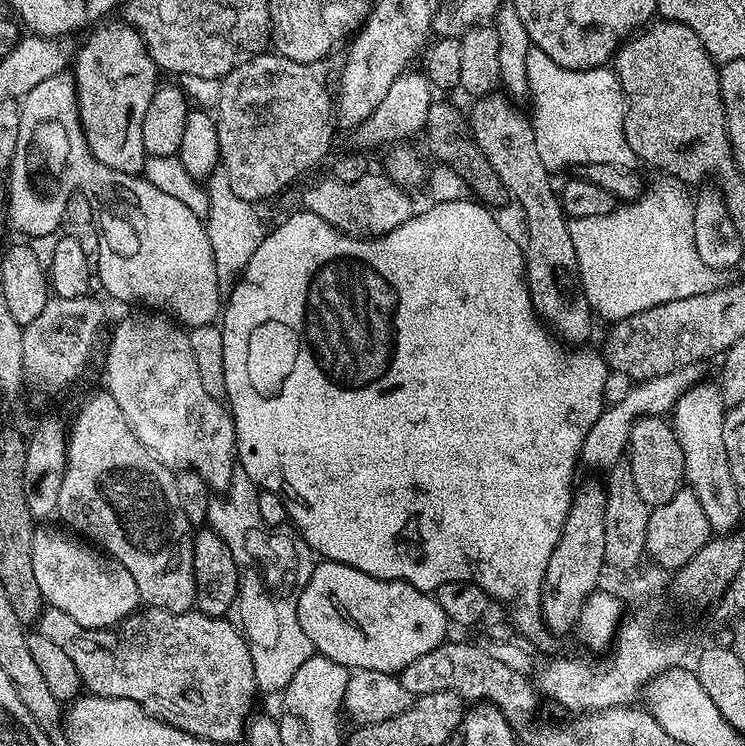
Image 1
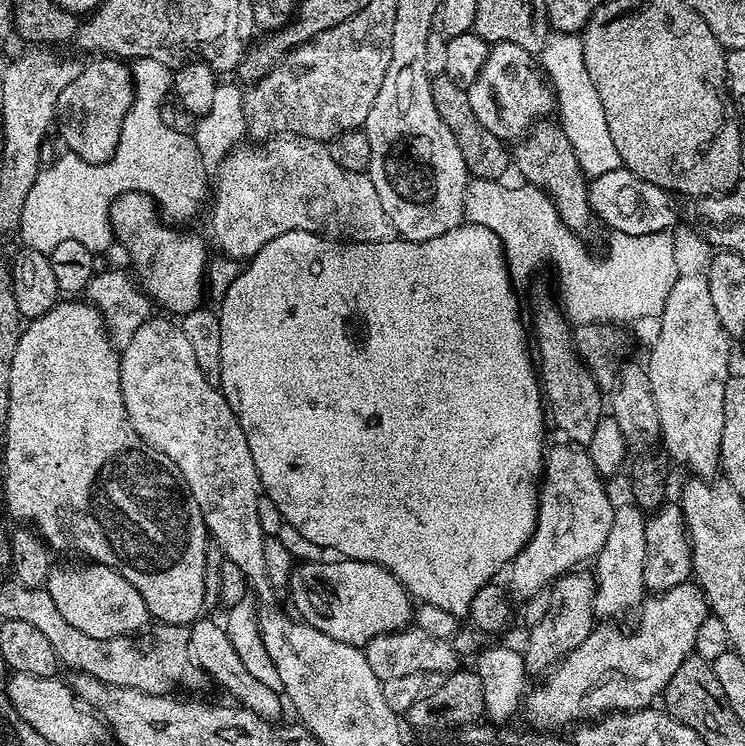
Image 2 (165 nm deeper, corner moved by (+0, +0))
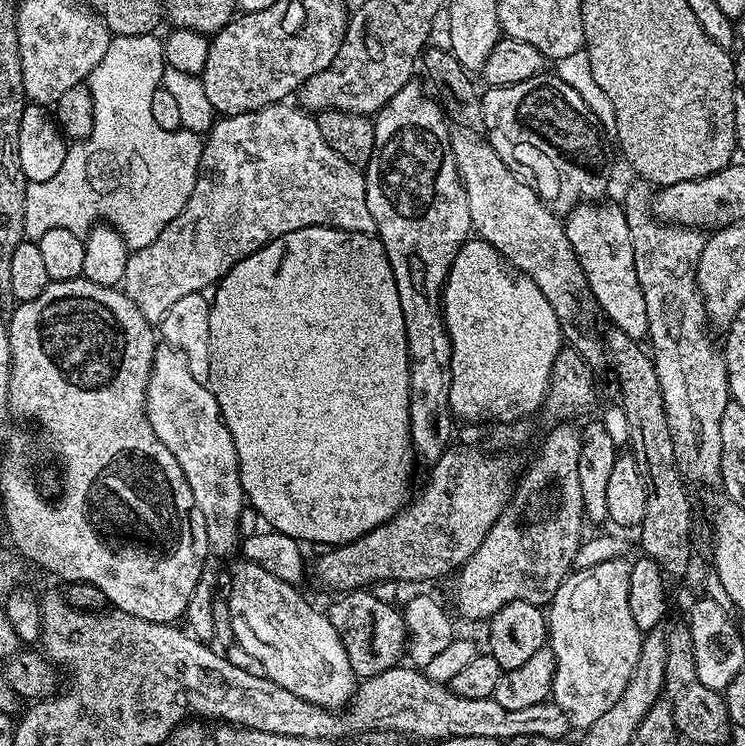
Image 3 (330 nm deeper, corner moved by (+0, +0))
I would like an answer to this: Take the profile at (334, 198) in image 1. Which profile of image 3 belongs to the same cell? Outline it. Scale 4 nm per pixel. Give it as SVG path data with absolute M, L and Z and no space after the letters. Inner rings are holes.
M295 103L271 104L253 112L243 112L237 116L225 116L217 119L213 123L212 129L206 134L202 158L200 159L200 169L194 182L194 190L190 194L182 214L178 214L178 218L174 218L174 222L170 222L170 226L166 226L166 230L162 230L162 234L158 234L158 238L154 238L154 242L150 242L150 246L135 249L129 255L124 267L122 290L130 297L134 306L146 319L150 322L159 322L166 314L166 310L170 310L170 306L174 306L174 302L178 302L178 298L186 298L186 294L211 289L242 258L254 254L262 246L266 246L271 240L282 234L290 234L294 230L302 230L303 228L334 228L341 229L344 232L373 235L376 231L376 223L366 203L364 178L365 173L361 169L346 162L340 154L336 154L334 150L330 149L329 143L322 137L322 130L318 130L316 116L309 114Z

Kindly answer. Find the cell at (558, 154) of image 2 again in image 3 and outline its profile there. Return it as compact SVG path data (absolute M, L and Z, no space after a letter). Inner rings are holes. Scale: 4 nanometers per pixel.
M581 202L567 213L564 220L566 238L570 238L570 246L582 266L588 279L590 290L596 299L596 307L601 313L609 316L611 327L622 330L630 338L643 341L648 334L646 318L646 298L642 298L642 286L638 282L638 270L634 270L634 246L630 238L630 226L624 217L624 209L619 203Z

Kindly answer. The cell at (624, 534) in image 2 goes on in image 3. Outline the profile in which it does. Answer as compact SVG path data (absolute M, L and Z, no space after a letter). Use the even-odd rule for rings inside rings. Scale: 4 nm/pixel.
M627 559L599 562L590 569L573 570L558 586L552 603L547 605L548 621L547 647L552 649L556 669L552 674L550 700L561 711L567 723L577 730L585 730L597 721L606 710L614 706L626 688L628 680L638 662L642 633L634 626L628 602L630 590L630 564Z

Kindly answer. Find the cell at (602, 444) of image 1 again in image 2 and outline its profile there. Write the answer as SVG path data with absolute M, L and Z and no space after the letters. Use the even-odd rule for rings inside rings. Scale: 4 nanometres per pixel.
M559 442L547 449L544 457L544 470L540 490L540 509L536 519L536 529L528 545L516 556L510 565L512 577L506 580L506 587L516 602L525 602L539 592L545 591L556 583L560 577L570 571L579 569L583 560L591 561L600 555L602 546L606 546L606 538L610 534L610 526L614 522L616 508L604 489L605 481L596 472L594 462L583 447L573 446L568 442Z

